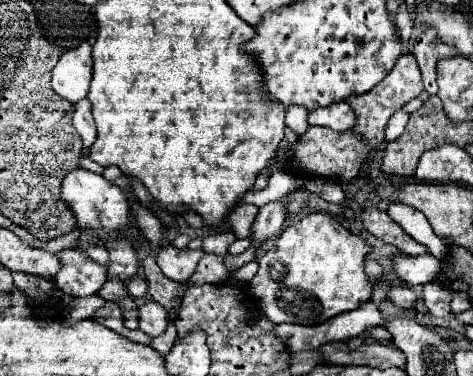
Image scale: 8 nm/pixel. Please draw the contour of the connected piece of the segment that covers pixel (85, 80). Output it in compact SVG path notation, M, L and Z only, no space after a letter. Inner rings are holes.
M85 42L67 50L53 68L53 90L71 104L87 96L91 82L91 46Z

